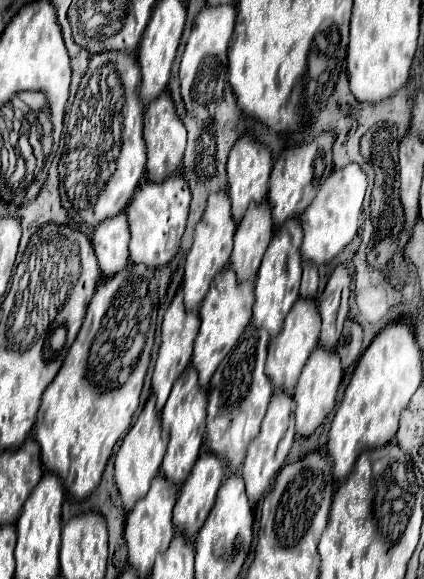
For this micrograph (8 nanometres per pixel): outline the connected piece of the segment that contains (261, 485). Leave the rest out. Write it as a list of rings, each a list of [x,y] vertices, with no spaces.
[[[276,390],[272,394],[272,400],[270,400],[270,406],[268,406],[268,412],[264,416],[264,422],[262,422],[262,430],[258,434],[256,440],[252,440],[252,444],[248,446],[248,454],[246,454],[246,460],[242,464],[242,478],[246,482],[246,492],[248,492],[248,498],[250,498],[250,504],[256,506],[258,500],[270,490],[272,486],[272,480],[276,478],[276,474],[280,472],[280,464],[276,462],[276,450],[278,450],[278,444],[280,440],[284,438],[286,430],[288,430],[288,424],[290,424],[290,416],[292,416],[292,408],[294,408],[294,400],[288,392],[284,390]]]

